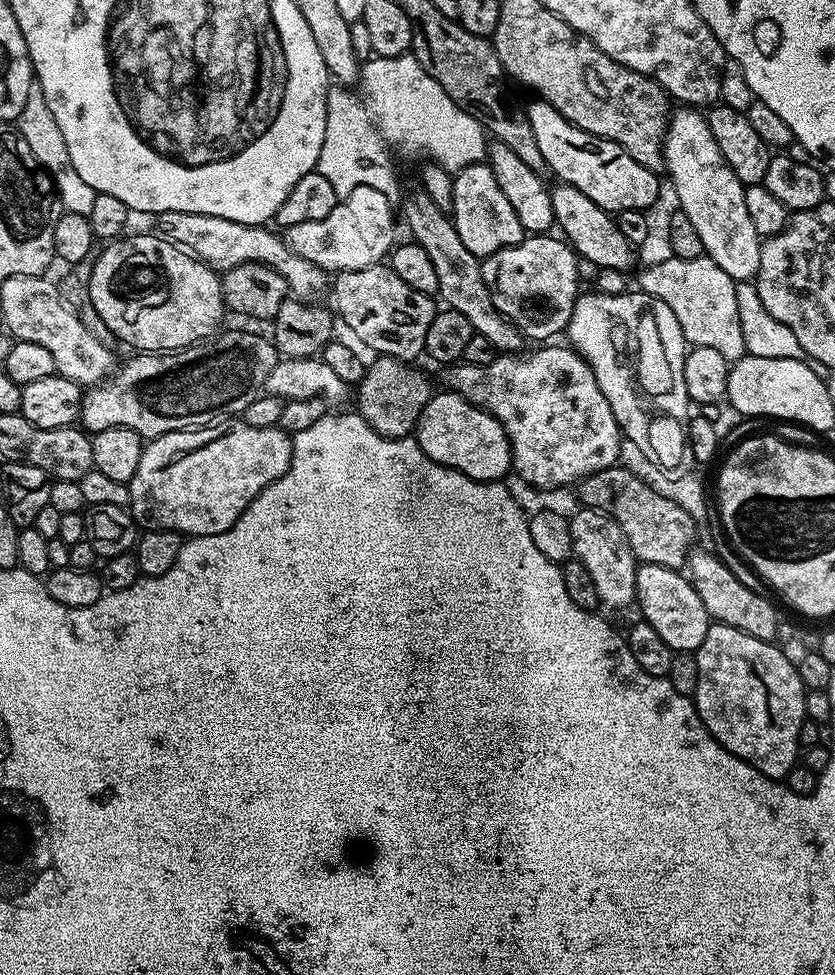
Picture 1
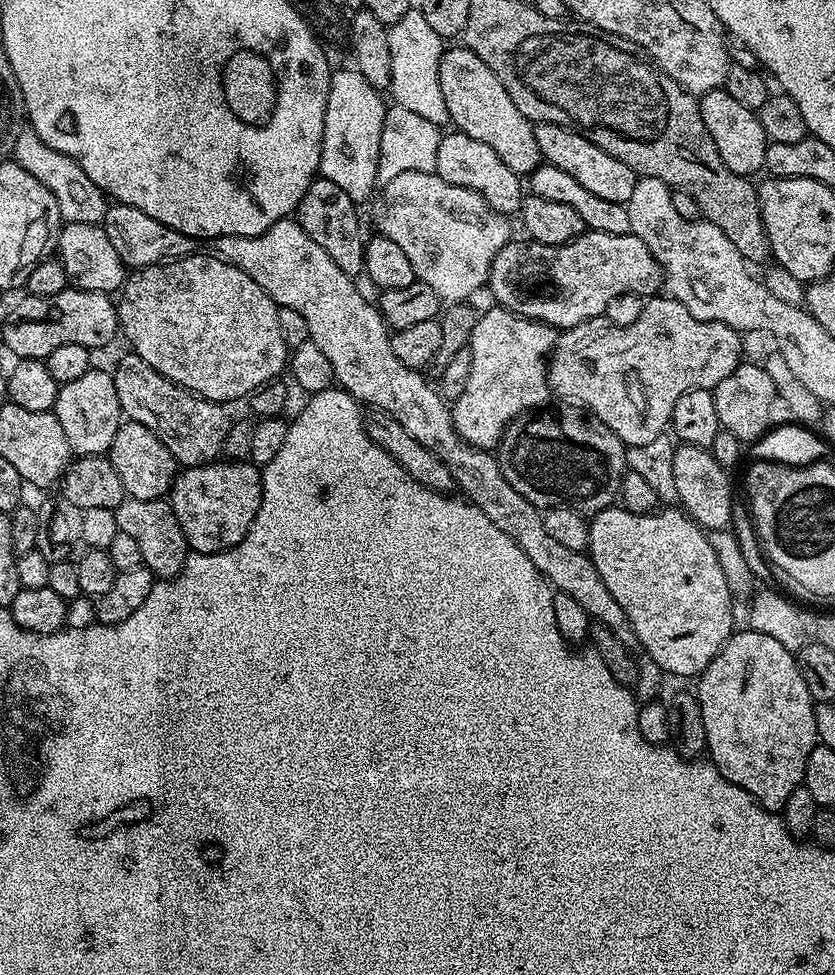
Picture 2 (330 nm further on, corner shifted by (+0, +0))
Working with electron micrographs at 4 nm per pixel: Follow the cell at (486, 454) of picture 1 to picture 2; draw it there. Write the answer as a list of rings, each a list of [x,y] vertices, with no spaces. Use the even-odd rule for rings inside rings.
[[[499,306],[477,315],[470,343],[470,378],[466,390],[450,404],[452,425],[464,441],[475,448],[495,449],[515,416],[543,409],[549,403],[546,361],[557,339],[557,329],[550,325],[528,320]]]

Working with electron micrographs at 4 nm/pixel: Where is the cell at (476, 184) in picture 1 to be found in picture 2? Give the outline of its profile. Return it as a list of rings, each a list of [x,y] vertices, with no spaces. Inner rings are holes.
[[[459,130],[451,131],[445,131],[438,142],[436,175],[454,186],[466,186],[482,194],[482,198],[486,198],[488,205],[496,212],[519,213],[520,202],[526,195],[521,177],[510,170],[510,166],[506,166],[506,162],[502,162],[502,158],[498,158],[498,154],[494,154],[490,146],[486,146],[486,142],[478,142],[478,138],[470,138]]]

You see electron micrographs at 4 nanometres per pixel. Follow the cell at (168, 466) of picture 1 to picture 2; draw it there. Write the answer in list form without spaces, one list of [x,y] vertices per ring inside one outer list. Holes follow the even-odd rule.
[[[213,462],[177,471],[170,503],[192,552],[225,552],[246,538],[262,502],[261,475],[251,462]]]

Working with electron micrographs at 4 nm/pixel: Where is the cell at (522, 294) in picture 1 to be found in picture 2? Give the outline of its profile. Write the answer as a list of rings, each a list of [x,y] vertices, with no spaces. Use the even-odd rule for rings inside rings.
[[[585,230],[578,238],[574,238],[565,244],[539,244],[536,240],[521,238],[521,240],[513,239],[506,246],[502,246],[502,250],[498,250],[498,254],[494,258],[494,262],[490,266],[490,274],[486,285],[487,291],[492,291],[492,296],[499,307],[510,310],[514,314],[524,316],[528,320],[540,320],[543,324],[550,325],[551,328],[563,330],[565,328],[573,328],[582,322],[594,319],[595,316],[603,316],[606,305],[612,299],[618,298],[618,294],[638,294],[645,298],[651,298],[661,291],[664,283],[664,272],[660,268],[660,263],[654,258],[654,254],[650,254],[650,250],[646,246],[646,242],[642,242],[636,236],[631,234],[602,234],[601,232],[593,232]]]

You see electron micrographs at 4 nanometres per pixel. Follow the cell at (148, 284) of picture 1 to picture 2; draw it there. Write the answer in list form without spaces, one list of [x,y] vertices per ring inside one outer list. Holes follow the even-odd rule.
[[[211,258],[212,260],[169,260],[163,266],[153,266],[151,268],[141,268],[138,274],[132,274],[124,281],[124,287],[118,296],[116,312],[120,316],[120,332],[128,339],[128,344],[135,355],[142,358],[158,374],[162,374],[170,382],[174,382],[179,388],[187,388],[189,392],[204,397],[205,400],[214,400],[218,404],[227,405],[228,400],[240,400],[251,397],[252,393],[268,383],[269,380],[277,379],[280,371],[286,368],[286,349],[282,338],[282,329],[276,324],[276,310],[278,305],[269,300],[265,292],[260,291],[257,284],[244,274],[242,270],[231,267],[225,260]]]

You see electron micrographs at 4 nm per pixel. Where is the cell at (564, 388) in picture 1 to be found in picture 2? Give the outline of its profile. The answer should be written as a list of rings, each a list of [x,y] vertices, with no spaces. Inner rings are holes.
[[[667,294],[645,299],[642,318],[634,326],[614,326],[614,322],[595,316],[573,328],[559,333],[556,347],[547,361],[548,387],[553,397],[587,408],[593,412],[627,447],[645,446],[669,431],[675,402],[687,391],[699,388],[714,389],[726,374],[742,363],[740,356],[741,333],[722,322],[696,320],[682,302]]]

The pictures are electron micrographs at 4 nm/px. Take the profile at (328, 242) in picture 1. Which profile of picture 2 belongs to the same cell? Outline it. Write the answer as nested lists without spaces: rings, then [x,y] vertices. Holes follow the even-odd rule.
[[[433,171],[400,174],[383,185],[379,196],[375,231],[390,238],[390,242],[398,242],[399,248],[406,250],[406,258],[410,258],[410,266],[414,266],[417,281],[430,286],[441,302],[467,301],[470,298],[467,296],[474,295],[479,288],[487,285],[490,266],[498,250],[510,243],[510,235],[508,224],[504,221],[507,219],[491,208],[482,194],[466,186],[454,186]]]

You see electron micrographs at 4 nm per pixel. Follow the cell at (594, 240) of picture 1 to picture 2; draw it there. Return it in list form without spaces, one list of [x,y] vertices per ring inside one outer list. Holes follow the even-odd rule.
[[[463,46],[449,47],[438,66],[438,86],[442,86],[442,98],[446,98],[449,121],[470,138],[486,142],[510,170],[530,174],[542,163],[532,121],[514,106],[514,98],[510,98],[506,86],[498,82],[498,74],[494,74],[478,54]]]

